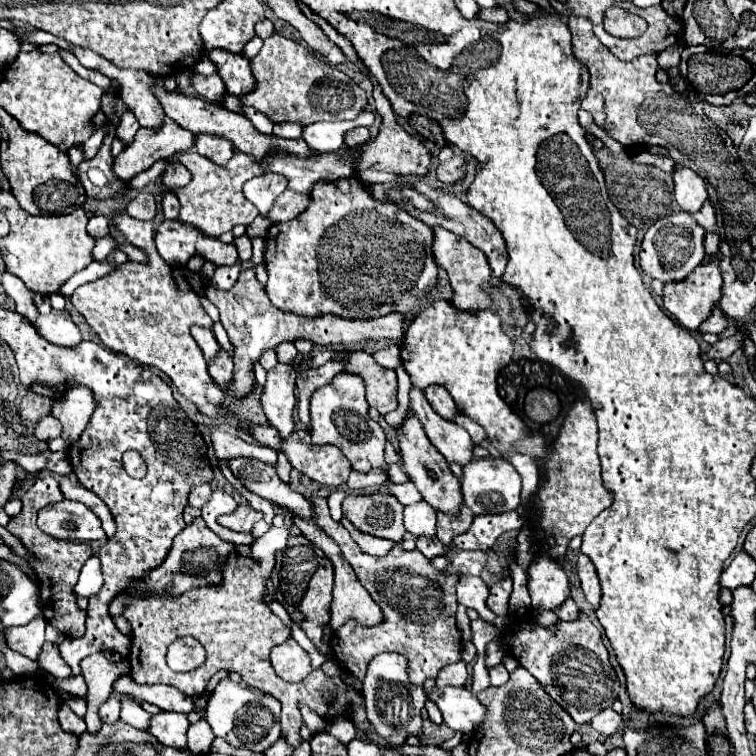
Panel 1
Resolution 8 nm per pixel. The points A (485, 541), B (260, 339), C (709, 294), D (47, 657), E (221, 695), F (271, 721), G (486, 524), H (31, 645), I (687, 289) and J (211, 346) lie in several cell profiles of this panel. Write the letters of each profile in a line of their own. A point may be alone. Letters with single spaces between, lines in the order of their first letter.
A G
B
C I
D
E F
H
J

